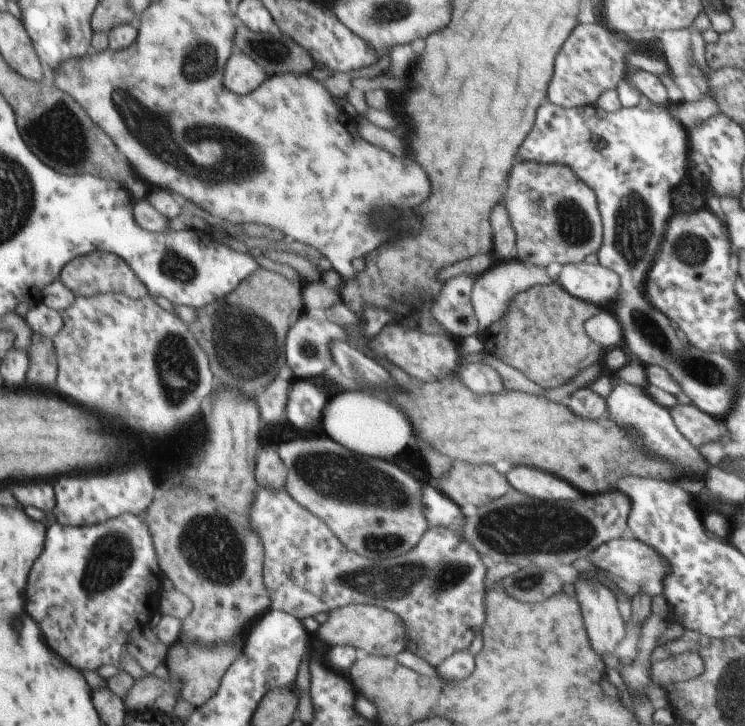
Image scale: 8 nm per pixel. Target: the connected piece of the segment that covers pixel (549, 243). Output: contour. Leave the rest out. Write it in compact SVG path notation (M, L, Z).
M516 162L512 176L508 176L506 190L506 212L510 226L515 232L517 260L522 264L532 262L536 267L546 267L550 263L576 264L583 262L590 254L597 254L603 244L603 220L599 210L599 198L584 180L576 178L572 168L562 164L536 164L536 162Z

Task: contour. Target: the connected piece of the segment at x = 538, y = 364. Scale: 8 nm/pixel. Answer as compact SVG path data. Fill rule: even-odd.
M557 283L538 284L514 296L508 314L483 334L484 352L520 370L542 388L561 386L600 360L602 348L588 338L584 322L600 314L601 309L571 296ZM530 318L540 318L542 324L538 326Z

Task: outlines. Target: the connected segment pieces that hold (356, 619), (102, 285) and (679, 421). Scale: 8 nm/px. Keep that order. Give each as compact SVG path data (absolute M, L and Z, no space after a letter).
M358 604L331 611L328 620L320 625L316 634L322 636L322 640L330 644L330 647L342 646L342 644L354 646L360 648L361 655L365 656L394 657L408 647L406 644L408 629L402 618L376 605Z
M108 251L94 252L70 262L61 280L70 288L77 297L92 297L101 293L124 292L125 295L144 298L148 294L147 287L134 272L134 268L118 254Z
M677 404L669 409L678 431L694 446L714 442L720 434L727 433L727 424L710 416L692 404Z

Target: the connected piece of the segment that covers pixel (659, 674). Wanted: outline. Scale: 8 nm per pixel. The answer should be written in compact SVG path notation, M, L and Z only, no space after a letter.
M687 652L681 655L653 662L651 666L651 682L660 687L668 686L681 681L688 681L700 676L704 670L702 658L696 652Z

